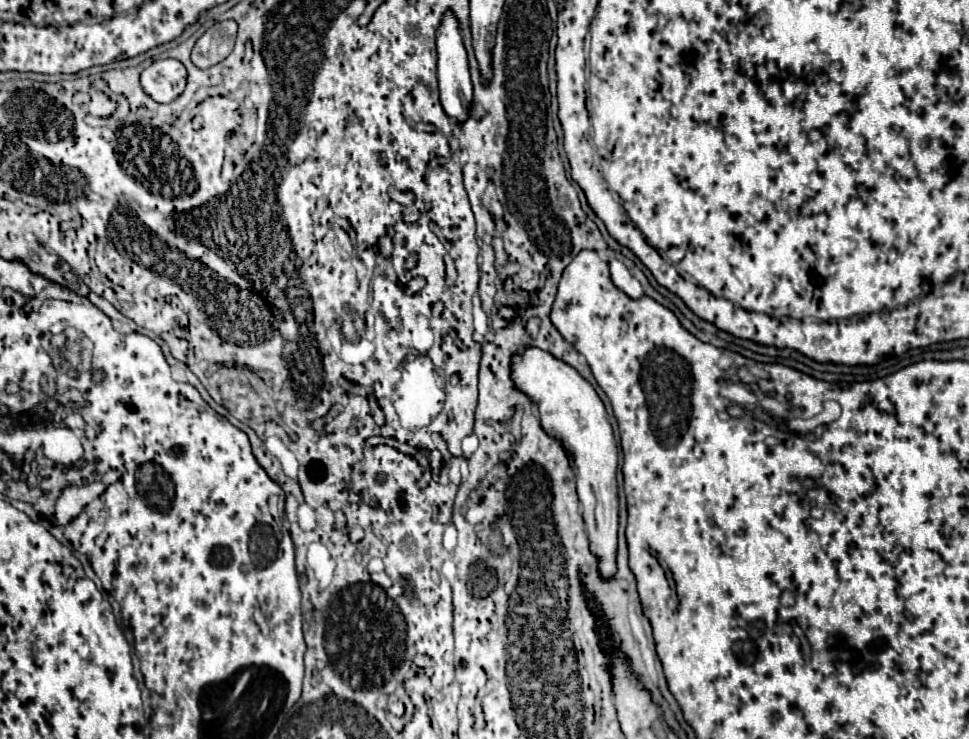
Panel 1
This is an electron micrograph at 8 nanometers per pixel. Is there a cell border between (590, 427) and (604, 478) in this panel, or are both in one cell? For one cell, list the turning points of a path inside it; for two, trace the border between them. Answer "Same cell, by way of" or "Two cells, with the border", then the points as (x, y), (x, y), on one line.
Same cell, by way of (596, 453)

